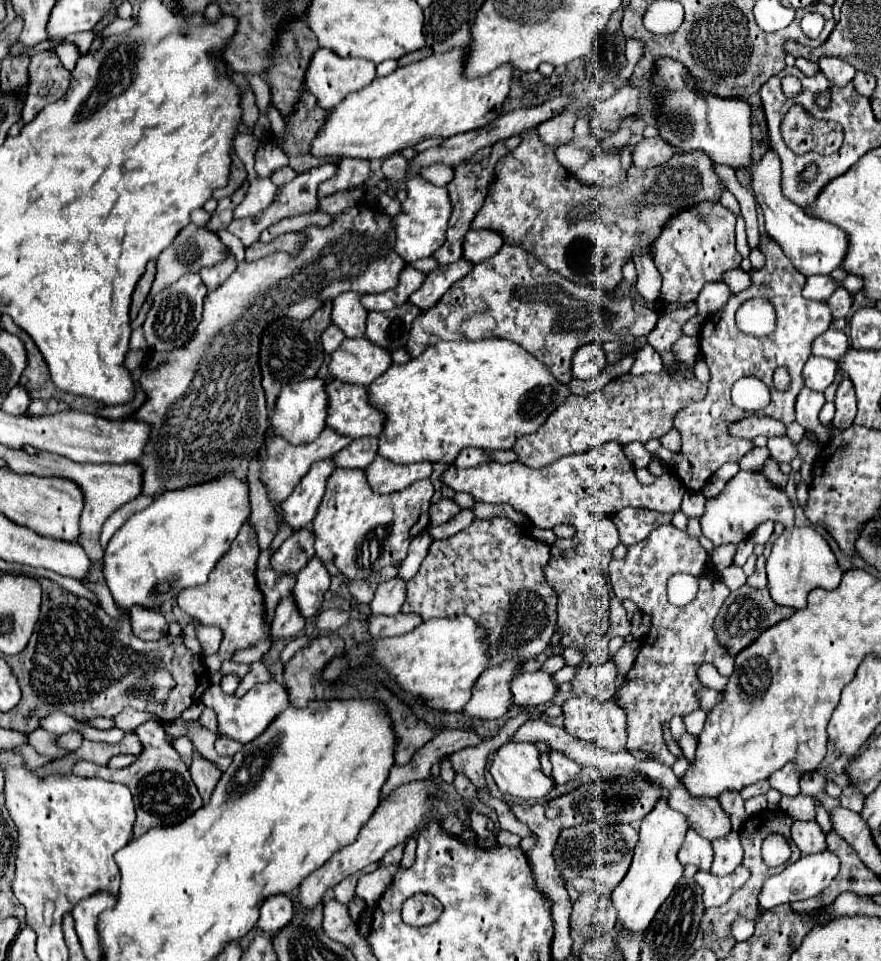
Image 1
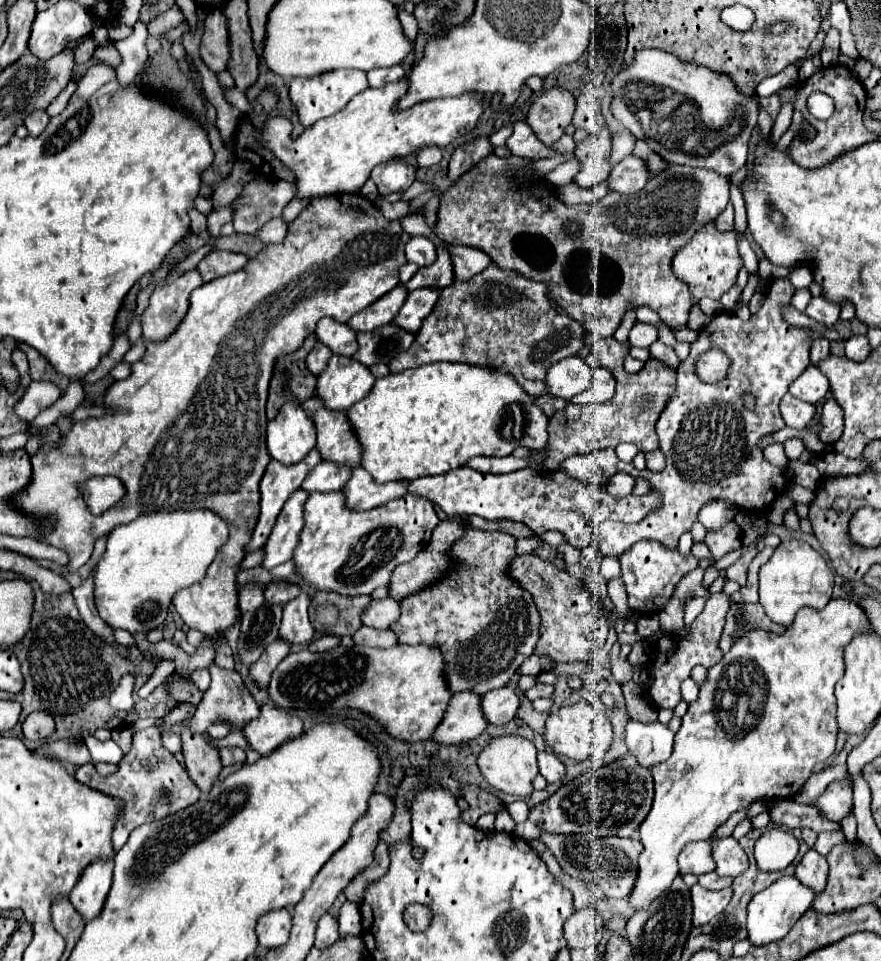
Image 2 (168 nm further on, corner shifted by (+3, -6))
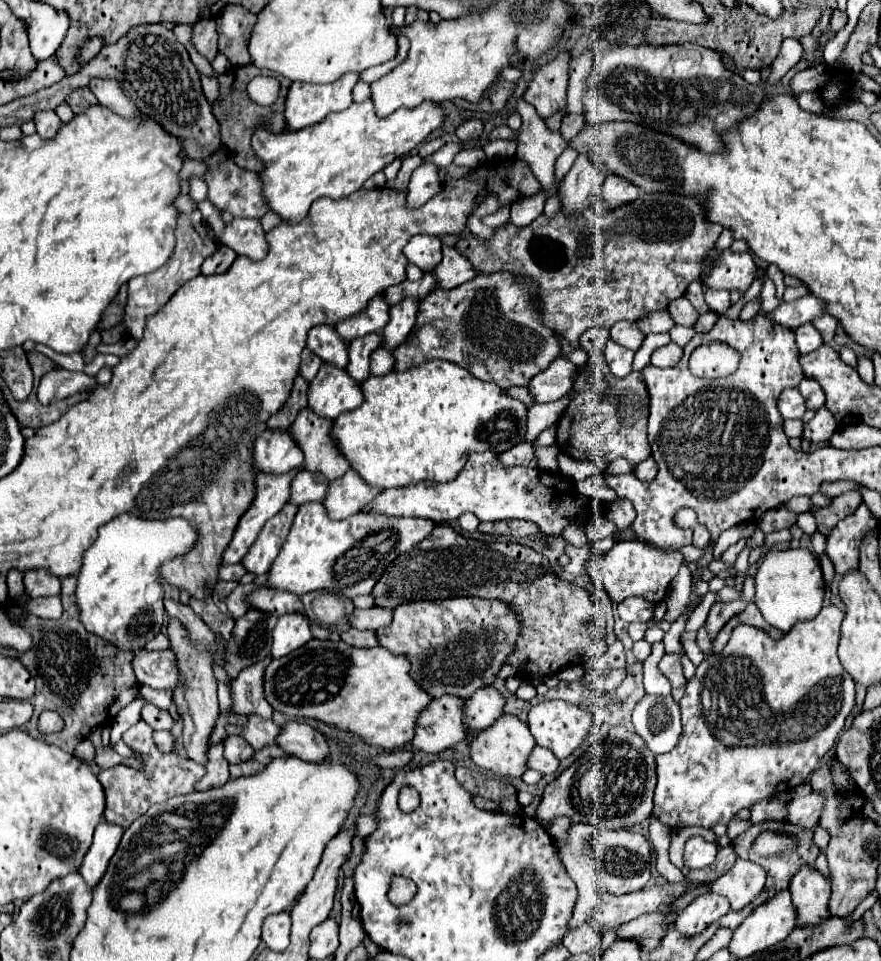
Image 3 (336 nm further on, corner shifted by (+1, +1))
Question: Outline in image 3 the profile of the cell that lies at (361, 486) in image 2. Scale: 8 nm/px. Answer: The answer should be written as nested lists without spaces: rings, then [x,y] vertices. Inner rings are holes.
[[[348,469],[340,479],[328,485],[322,505],[330,519],[340,521],[362,511],[362,507],[366,507],[366,503],[370,503],[370,499],[374,499],[378,493],[380,491],[366,487],[366,483],[362,483],[362,479],[358,479],[358,475]]]

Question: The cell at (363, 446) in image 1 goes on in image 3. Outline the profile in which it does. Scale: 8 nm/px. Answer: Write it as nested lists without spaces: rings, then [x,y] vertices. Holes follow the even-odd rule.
[[[298,471],[298,475],[290,483],[290,499],[288,503],[300,507],[304,503],[322,501],[322,495],[326,495],[328,483],[322,483],[318,475],[310,475],[310,471]]]

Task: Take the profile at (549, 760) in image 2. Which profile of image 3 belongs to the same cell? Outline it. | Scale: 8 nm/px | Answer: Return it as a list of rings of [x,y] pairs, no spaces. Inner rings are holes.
[[[534,747],[534,751],[530,753],[530,759],[526,761],[528,769],[536,769],[540,773],[554,773],[558,769],[558,759],[554,757],[552,751],[546,751],[542,747]]]

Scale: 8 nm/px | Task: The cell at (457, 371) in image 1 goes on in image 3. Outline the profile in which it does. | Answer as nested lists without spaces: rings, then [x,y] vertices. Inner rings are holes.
[[[438,361],[426,363],[426,367],[414,367],[414,371],[392,371],[382,377],[370,375],[362,383],[362,393],[364,403],[340,415],[332,425],[330,437],[364,483],[376,489],[408,487],[422,481],[454,481],[470,453],[488,449],[504,453],[522,443],[526,435],[526,405],[508,397],[500,387],[494,387],[494,383],[474,379],[454,363]]]

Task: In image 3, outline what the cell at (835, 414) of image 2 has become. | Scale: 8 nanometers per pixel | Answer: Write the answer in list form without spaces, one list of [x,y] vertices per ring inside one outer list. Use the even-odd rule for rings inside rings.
[[[820,407],[814,415],[812,421],[808,421],[804,425],[802,431],[802,439],[808,439],[810,443],[824,443],[832,437],[832,433],[836,431],[836,421],[830,415],[830,411],[826,411],[824,407]]]

